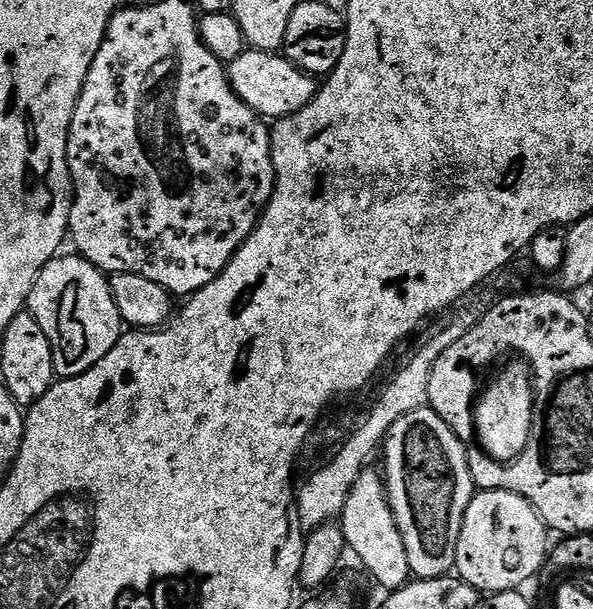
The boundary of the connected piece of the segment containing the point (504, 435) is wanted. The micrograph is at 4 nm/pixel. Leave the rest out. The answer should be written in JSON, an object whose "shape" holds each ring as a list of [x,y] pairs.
{"shape":[[[516,360],[480,395],[476,403],[475,428],[480,449],[494,460],[512,463],[527,448],[534,431],[535,398],[530,365]]]}

